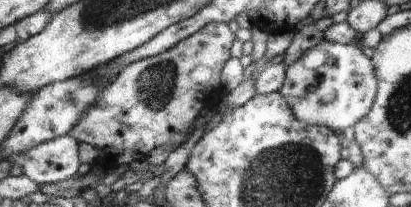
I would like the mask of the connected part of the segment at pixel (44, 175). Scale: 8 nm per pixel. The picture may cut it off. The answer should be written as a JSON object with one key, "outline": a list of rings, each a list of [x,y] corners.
{"outline":[[[69,135],[44,142],[25,153],[23,175],[38,186],[60,183],[77,175],[79,151],[80,143]]]}

